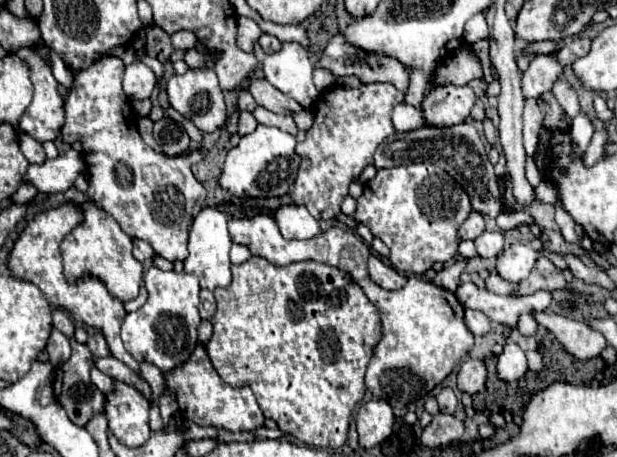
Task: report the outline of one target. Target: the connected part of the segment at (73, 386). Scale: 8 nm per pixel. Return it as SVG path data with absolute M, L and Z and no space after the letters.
M70 339L70 343L72 355L60 367L62 389L60 395L56 395L56 399L66 409L68 417L76 425L84 427L94 417L94 413L98 415L104 411L104 395L100 389L94 391L90 383L90 367L94 363L94 357L88 345L78 343L76 339Z

